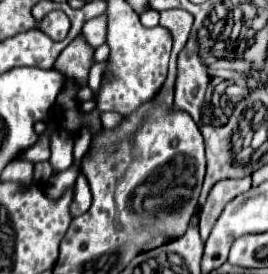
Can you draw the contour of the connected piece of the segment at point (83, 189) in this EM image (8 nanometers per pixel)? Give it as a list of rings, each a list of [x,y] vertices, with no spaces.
[[[79,174],[77,182],[75,182],[75,200],[71,202],[71,212],[73,216],[79,216],[83,214],[85,210],[91,208],[91,190],[89,190],[89,184],[87,184],[87,178],[83,174]]]

